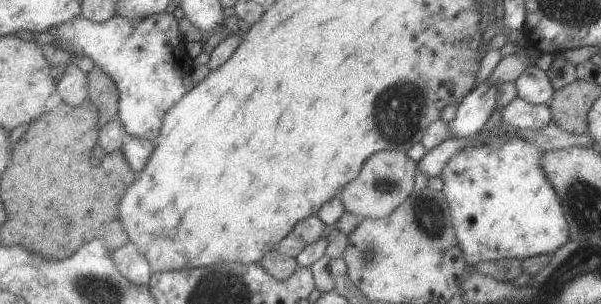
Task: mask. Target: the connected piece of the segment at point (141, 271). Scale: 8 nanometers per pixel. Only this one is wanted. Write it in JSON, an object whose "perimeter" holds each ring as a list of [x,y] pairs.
{"perimeter":[[[131,241],[114,252],[121,273],[137,285],[150,285],[155,273],[150,259]]]}

